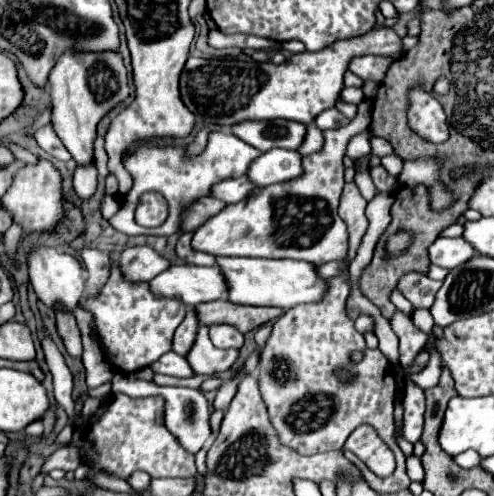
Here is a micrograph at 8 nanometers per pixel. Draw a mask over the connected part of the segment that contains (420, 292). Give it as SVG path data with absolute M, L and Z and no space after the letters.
M408 274L408 278L400 280L398 290L414 304L414 308L430 308L434 304L434 296L440 290L442 282L432 280L422 274Z

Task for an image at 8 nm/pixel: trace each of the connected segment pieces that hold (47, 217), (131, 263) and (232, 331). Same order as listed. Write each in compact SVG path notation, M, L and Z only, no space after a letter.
M40 160L36 166L24 166L16 172L14 184L8 188L8 192L2 198L2 206L14 214L14 222L20 222L24 230L54 230L62 212L62 180L56 168L48 160Z
M134 246L126 248L120 254L120 268L128 280L152 280L156 274L164 272L170 266L166 258L162 258L156 250L150 246Z
M216 324L210 328L210 338L216 348L242 348L244 336L238 328L228 324Z

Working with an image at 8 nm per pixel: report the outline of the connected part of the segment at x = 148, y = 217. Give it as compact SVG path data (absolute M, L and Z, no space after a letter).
M146 192L138 200L136 222L142 226L160 226L168 218L168 204L162 194Z

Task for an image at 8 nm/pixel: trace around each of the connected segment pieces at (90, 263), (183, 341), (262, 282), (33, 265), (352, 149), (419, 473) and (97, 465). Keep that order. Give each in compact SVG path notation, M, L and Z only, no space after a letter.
M84 248L82 250L82 260L90 272L90 280L88 280L88 288L86 288L86 296L96 296L100 290L100 284L106 282L108 278L108 260L110 256L94 250L94 248Z
M190 308L186 318L182 320L182 324L176 328L176 334L174 334L174 340L172 340L172 350L180 356L186 356L190 352L190 346L194 344L196 340L196 334L198 334L198 316L196 316L196 310Z
M216 258L228 282L228 300L240 305L278 306L290 310L298 304L320 302L328 282L320 278L316 264L306 260L268 260L268 258Z
M38 246L26 256L26 262L28 262L30 284L34 286L38 298L46 306L54 308L54 304L60 302L64 310L74 310L76 308L76 304L80 302L80 298L84 294L86 280L84 280L84 272L82 272L80 262L74 256L62 254L56 248L50 248L50 246Z
M370 128L362 130L360 134L356 134L356 136L350 140L350 144L348 144L348 148L346 148L346 154L348 154L352 160L370 154L370 152L372 152L372 150L370 150L370 138L372 138Z
M408 456L406 458L406 474L410 476L410 480L424 480L424 468L420 464L420 458L418 456Z
M114 394L108 410L104 412L104 416L90 426L86 440L90 440L96 448L96 452L98 452L98 460L94 462L94 470L90 474L108 472L108 474L116 474L120 478L128 478L130 472L144 470L152 478L192 478L192 476L196 476L194 454L188 454L176 442L176 438L172 438L172 434L164 426L164 398L162 396L130 398L126 394Z

